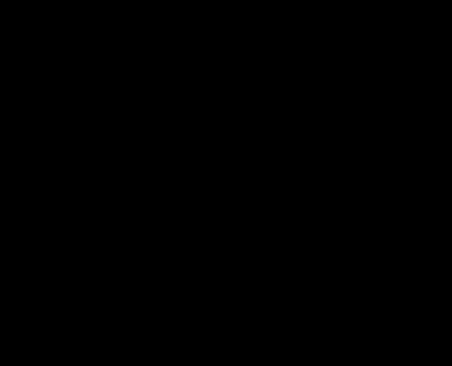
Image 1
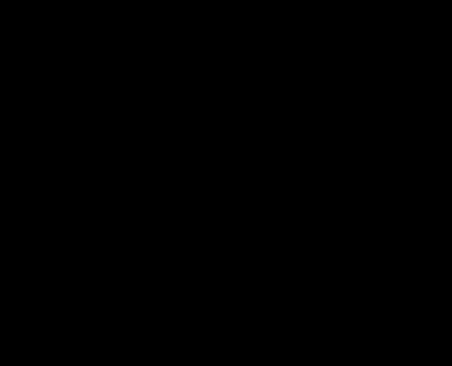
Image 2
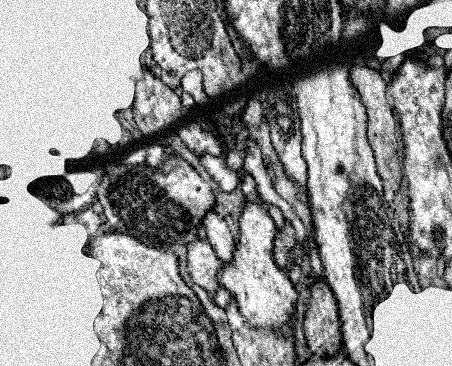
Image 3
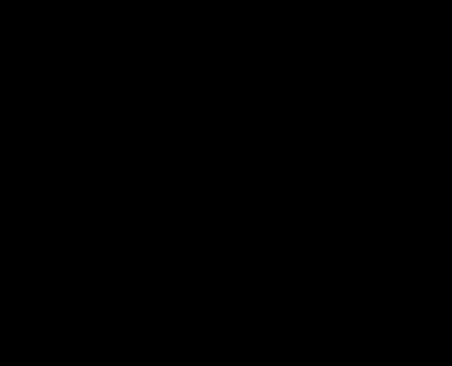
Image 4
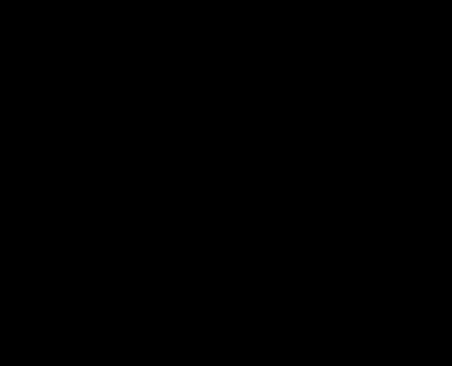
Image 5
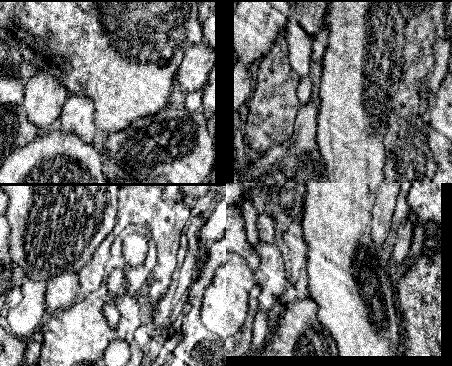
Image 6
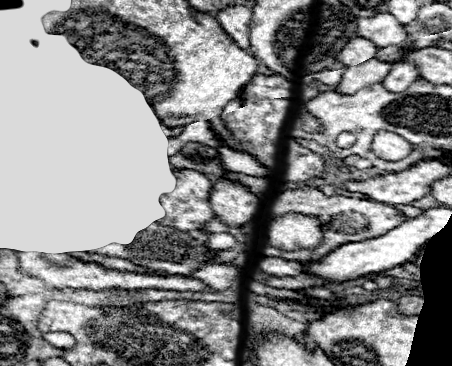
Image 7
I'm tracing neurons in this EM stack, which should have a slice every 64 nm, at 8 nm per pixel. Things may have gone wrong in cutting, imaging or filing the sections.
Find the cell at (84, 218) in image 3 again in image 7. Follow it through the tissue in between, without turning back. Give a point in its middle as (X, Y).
(236, 22)

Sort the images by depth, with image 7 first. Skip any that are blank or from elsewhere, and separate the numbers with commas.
7, 6, 3

